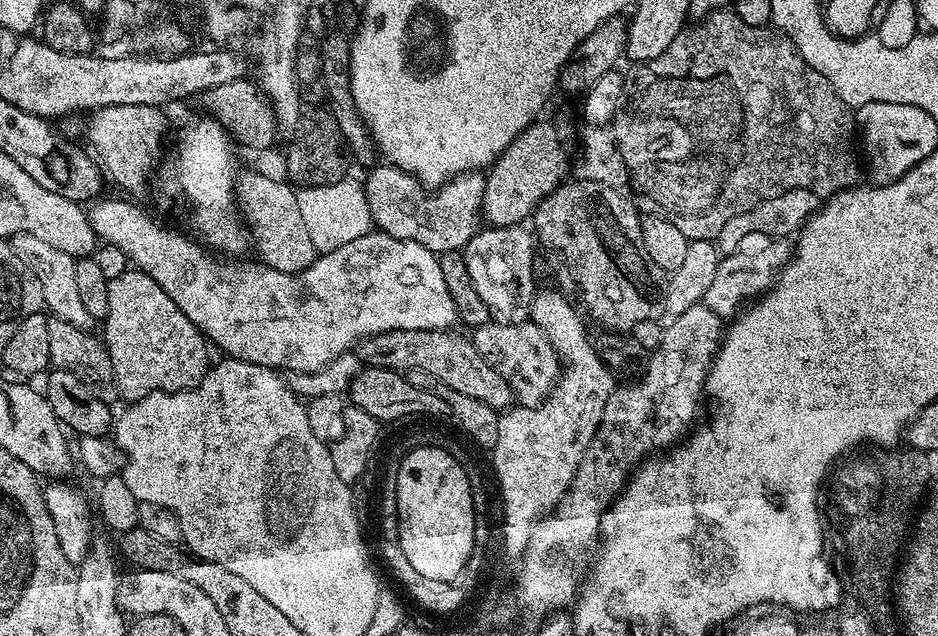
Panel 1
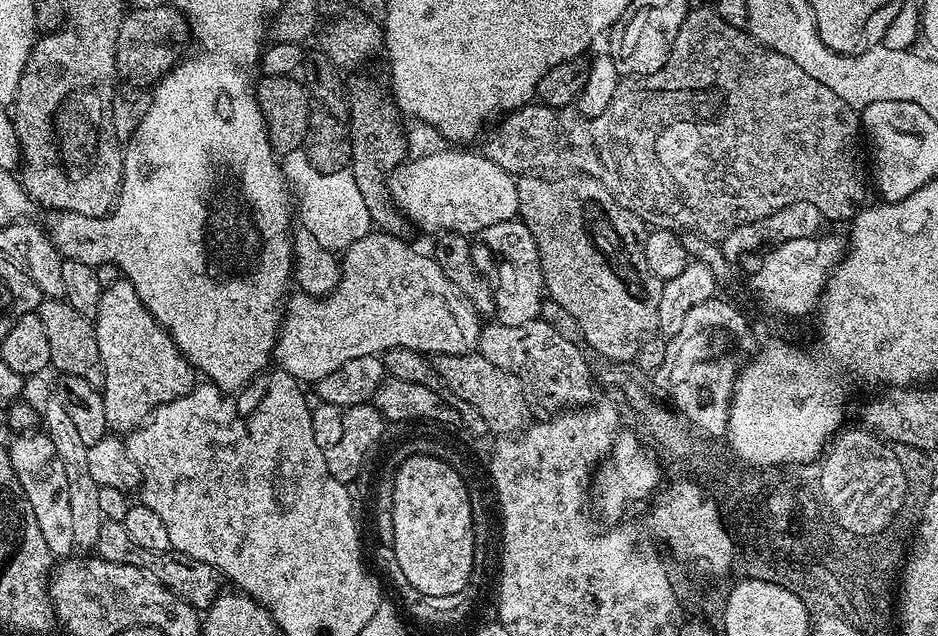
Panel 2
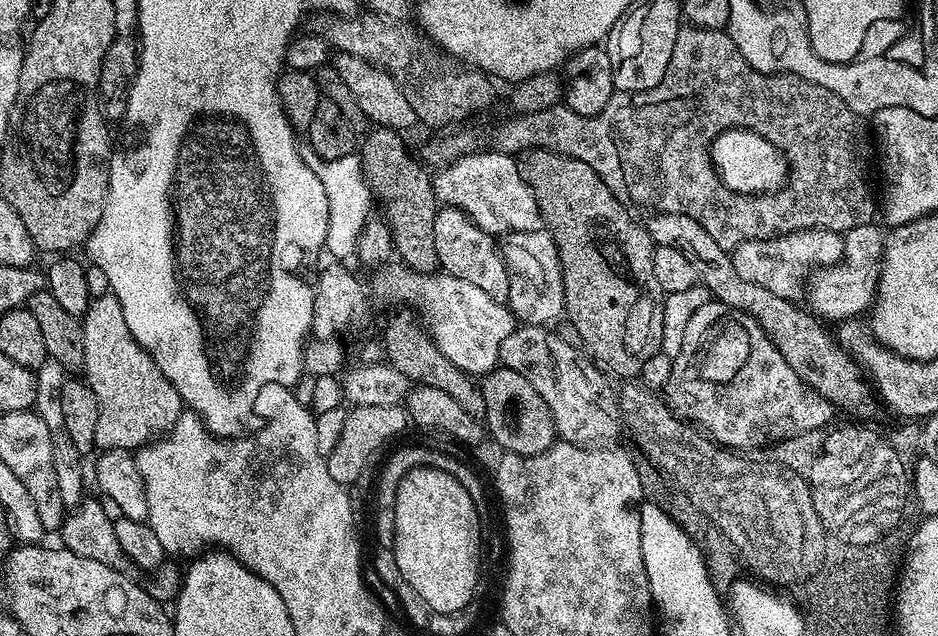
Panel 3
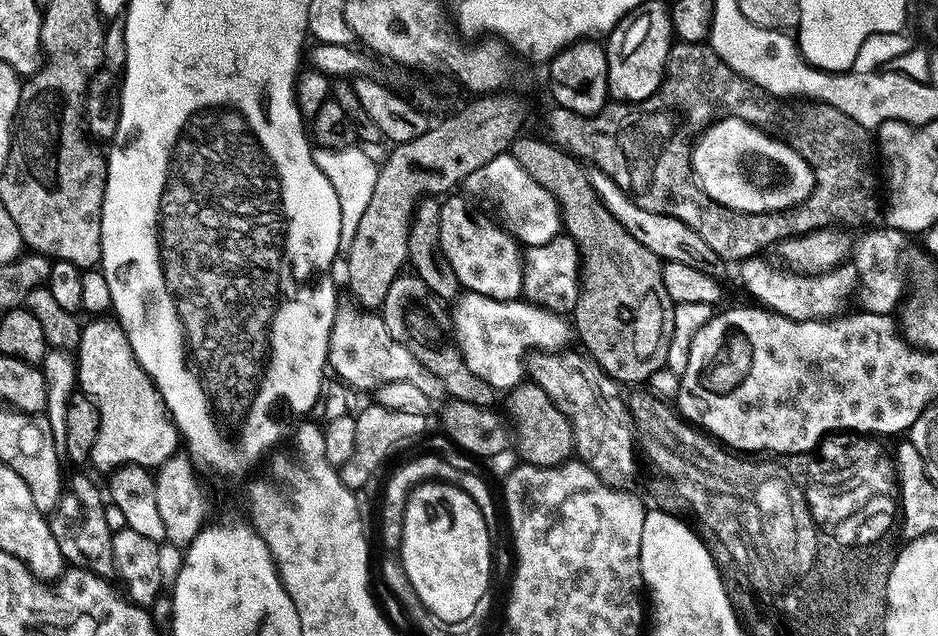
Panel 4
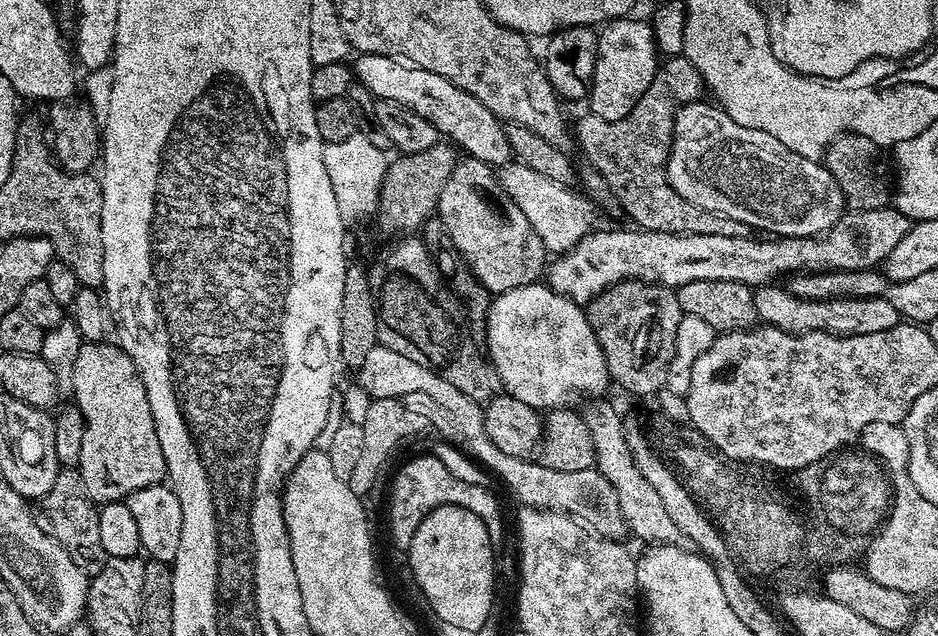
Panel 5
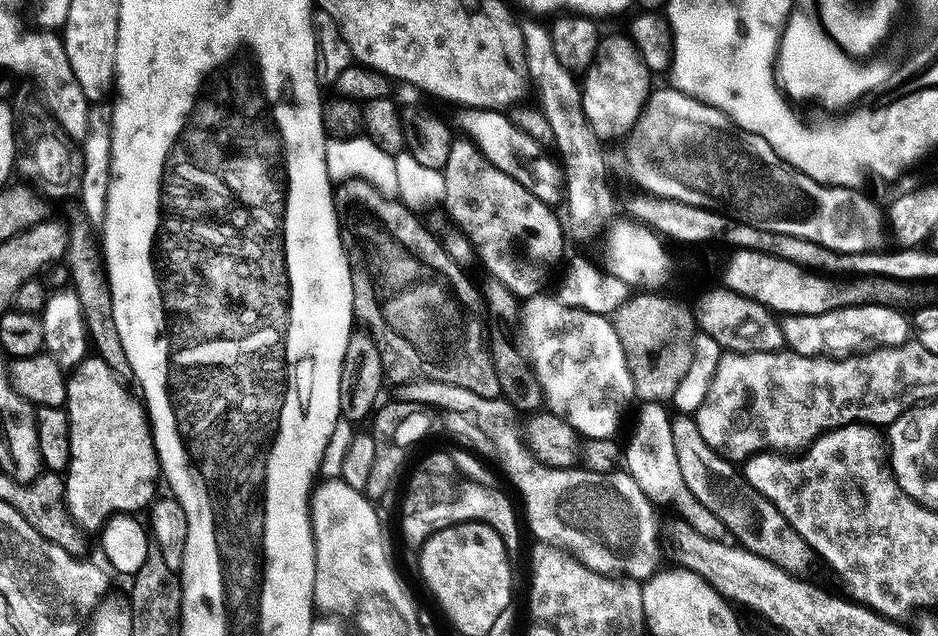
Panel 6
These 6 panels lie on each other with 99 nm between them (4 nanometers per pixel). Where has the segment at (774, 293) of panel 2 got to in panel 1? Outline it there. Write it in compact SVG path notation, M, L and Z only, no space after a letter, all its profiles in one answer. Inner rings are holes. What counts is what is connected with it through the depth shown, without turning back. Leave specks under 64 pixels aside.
M746 234L746 238L742 238L742 246L721 259L718 274L714 274L714 282L710 282L710 290L706 290L703 304L722 318L735 317L745 305L762 297L775 284L776 277L783 271L793 251L793 245L787 239L766 234Z

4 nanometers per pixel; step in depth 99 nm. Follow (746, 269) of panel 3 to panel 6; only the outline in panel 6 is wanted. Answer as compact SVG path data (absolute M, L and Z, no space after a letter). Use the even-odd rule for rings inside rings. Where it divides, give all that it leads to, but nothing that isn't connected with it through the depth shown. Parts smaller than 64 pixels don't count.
M859 304L830 310L826 314L792 314L780 320L785 345L803 356L843 358L874 348L909 343L910 320L899 307L890 304Z

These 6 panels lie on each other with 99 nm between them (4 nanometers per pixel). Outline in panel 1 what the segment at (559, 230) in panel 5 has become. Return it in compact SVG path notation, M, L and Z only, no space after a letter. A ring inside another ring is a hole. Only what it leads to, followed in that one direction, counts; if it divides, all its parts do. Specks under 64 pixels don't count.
M387 162L378 164L368 177L363 177L362 183L372 223L379 231L399 240L413 240L418 246L426 246L426 250L437 254L460 252L467 246L482 224L484 176L480 172L466 172L435 190L429 190L409 172Z

